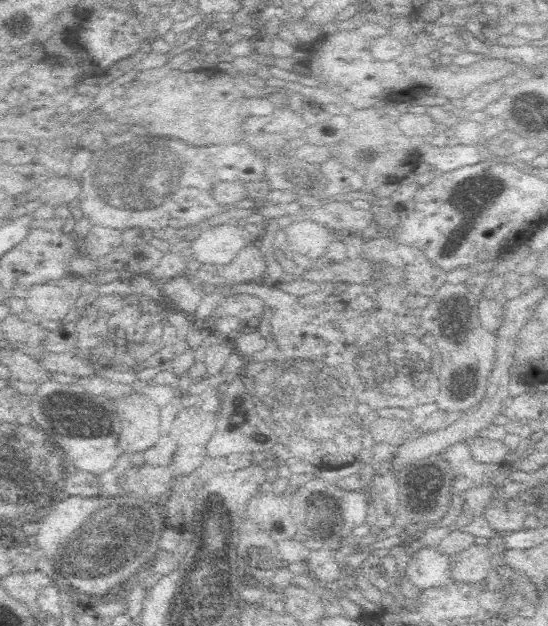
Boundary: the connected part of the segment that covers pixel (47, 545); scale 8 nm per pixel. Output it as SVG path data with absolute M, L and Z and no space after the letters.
M68 496L62 502L56 502L52 510L42 518L38 530L38 546L46 556L54 556L56 550L68 540L68 536L84 524L84 520L94 512L92 498Z

